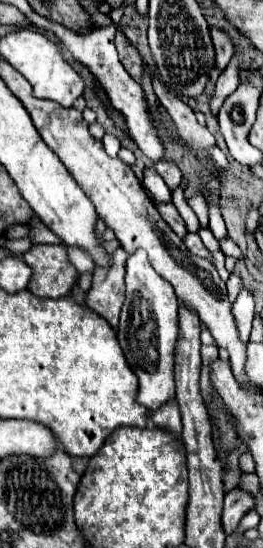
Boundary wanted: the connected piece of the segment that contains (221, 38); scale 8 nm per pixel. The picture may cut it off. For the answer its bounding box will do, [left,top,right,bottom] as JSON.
[211,27,233,69]

